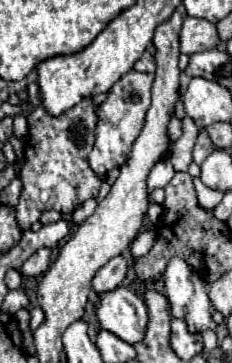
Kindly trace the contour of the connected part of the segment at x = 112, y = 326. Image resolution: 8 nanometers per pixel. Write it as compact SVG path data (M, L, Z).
M126 288L100 294L96 306L98 322L104 330L116 334L128 344L142 342L148 326L148 308L142 298Z

